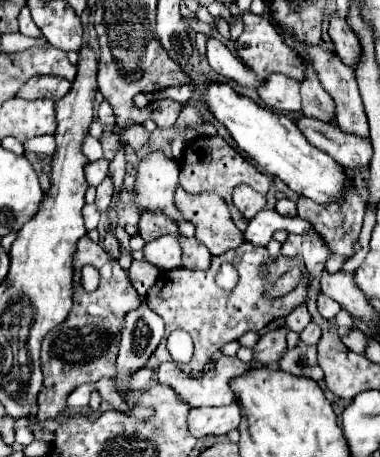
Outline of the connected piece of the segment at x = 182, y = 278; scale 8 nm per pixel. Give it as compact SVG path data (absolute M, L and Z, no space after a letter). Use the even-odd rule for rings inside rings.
M243 242L241 246L227 250L225 254L213 256L213 262L211 262L209 270L205 270L205 272L193 272L193 270L185 270L185 268L161 272L157 284L153 284L149 288L149 294L145 296L145 300L151 310L155 310L161 318L165 318L165 336L163 336L161 344L157 346L157 350L153 352L153 358L149 358L149 362L145 364L145 368L157 370L157 366L161 362L171 362L171 354L167 350L167 336L173 330L185 330L193 338L195 352L193 352L191 362L179 364L179 368L185 374L199 374L205 368L205 364L209 362L209 358L215 352L219 352L227 342L239 340L243 336L243 332L247 332L247 330L261 330L271 320L275 320L279 316L287 316L295 306L305 302L305 288L309 286L309 275L305 268L304 276L295 290L291 290L289 294L285 294L281 298L269 298L265 294L267 282L259 278L259 266L263 266L263 264L269 268L267 282L275 284L287 270L291 270L295 266L301 268L301 256L285 258L279 254L277 258L271 258L271 254L267 252L265 246L255 246L251 242ZM223 262L231 262L235 266L235 270L239 272L239 282L233 290L221 290L215 286L215 274Z

